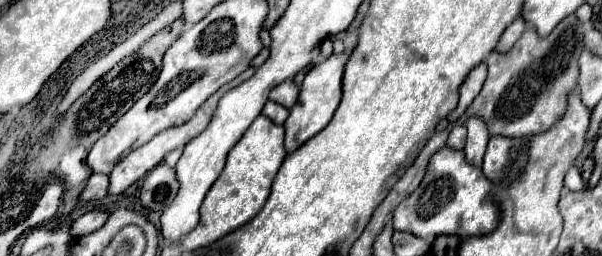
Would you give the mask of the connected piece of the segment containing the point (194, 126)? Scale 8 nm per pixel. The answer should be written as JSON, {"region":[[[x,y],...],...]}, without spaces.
{"region":[[[247,68],[241,76],[237,76],[237,78],[231,80],[229,84],[221,86],[213,96],[207,98],[207,102],[195,112],[195,116],[193,116],[189,122],[185,122],[185,126],[173,126],[173,130],[165,130],[165,132],[157,134],[157,138],[153,138],[153,142],[147,142],[145,146],[133,150],[129,156],[125,156],[125,158],[111,170],[111,174],[109,174],[109,194],[111,194],[111,196],[117,196],[117,194],[125,192],[131,184],[135,184],[139,178],[143,178],[149,170],[153,170],[153,168],[155,168],[155,166],[157,166],[157,164],[159,164],[171,150],[181,148],[181,146],[185,146],[189,140],[193,140],[195,136],[199,136],[199,134],[207,128],[207,124],[209,124],[209,120],[211,120],[211,116],[213,116],[213,110],[215,110],[215,106],[217,106],[217,100],[219,100],[225,92],[229,92],[231,88],[235,88],[235,86],[239,86],[241,82],[249,80],[249,78],[253,76],[253,72],[255,72],[255,68]]]}

